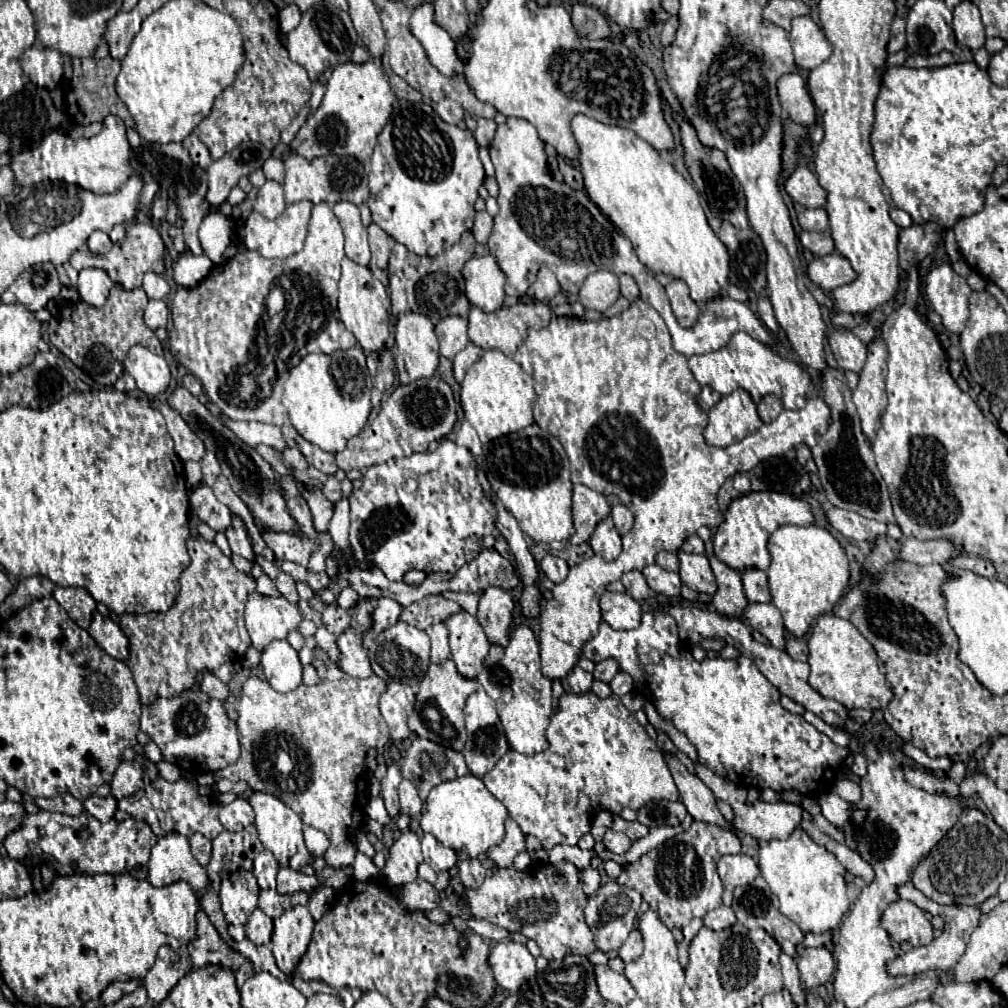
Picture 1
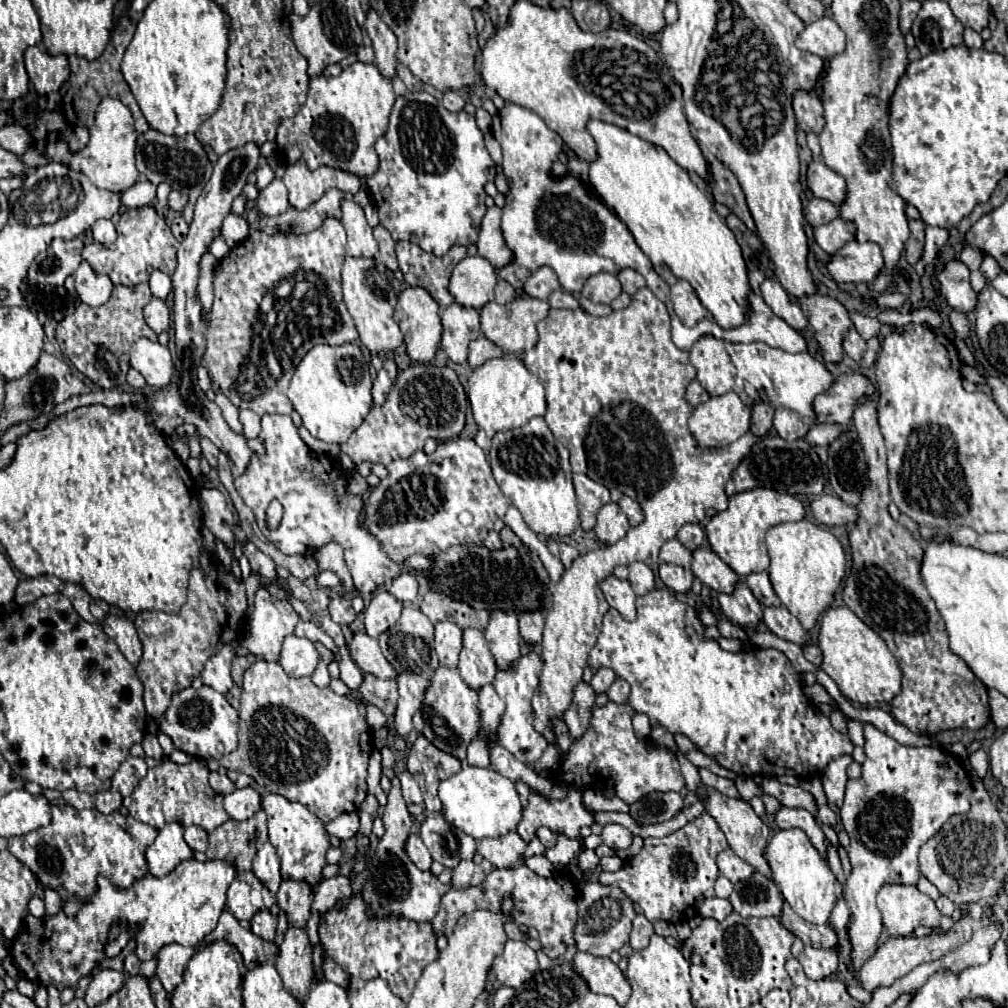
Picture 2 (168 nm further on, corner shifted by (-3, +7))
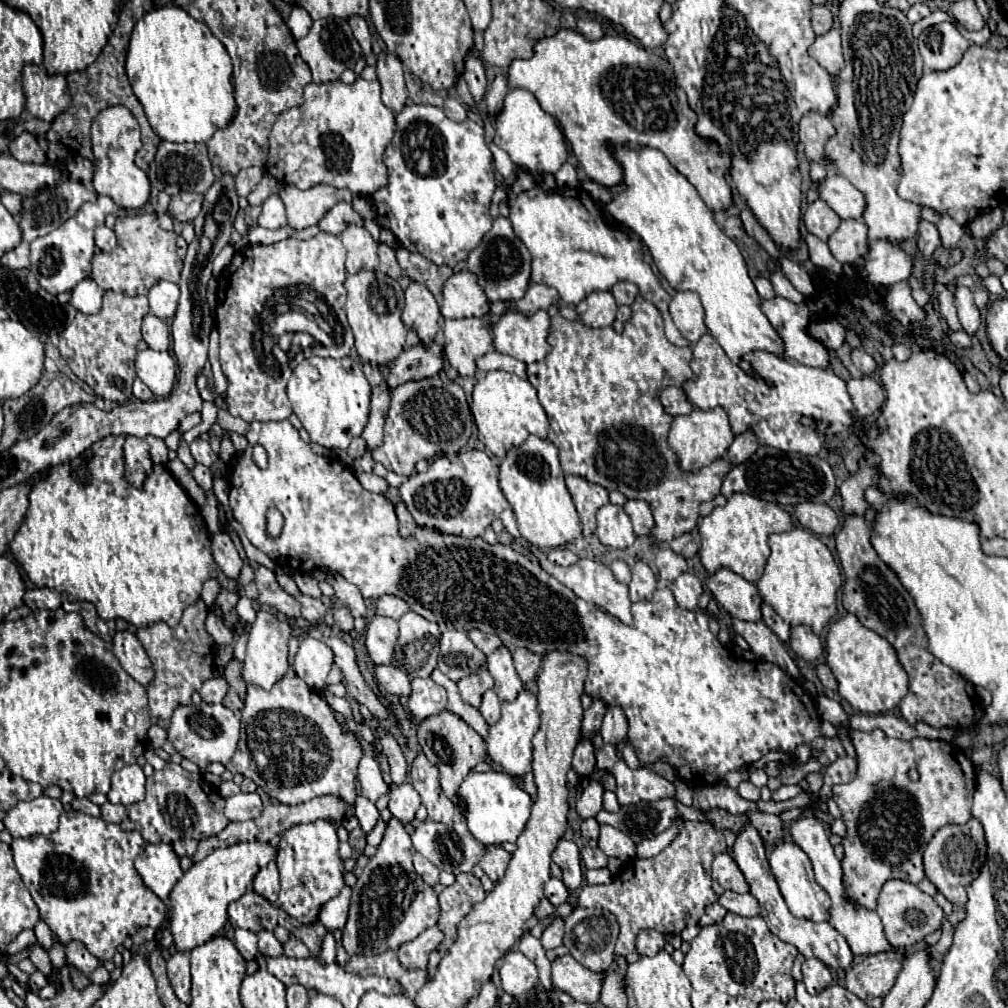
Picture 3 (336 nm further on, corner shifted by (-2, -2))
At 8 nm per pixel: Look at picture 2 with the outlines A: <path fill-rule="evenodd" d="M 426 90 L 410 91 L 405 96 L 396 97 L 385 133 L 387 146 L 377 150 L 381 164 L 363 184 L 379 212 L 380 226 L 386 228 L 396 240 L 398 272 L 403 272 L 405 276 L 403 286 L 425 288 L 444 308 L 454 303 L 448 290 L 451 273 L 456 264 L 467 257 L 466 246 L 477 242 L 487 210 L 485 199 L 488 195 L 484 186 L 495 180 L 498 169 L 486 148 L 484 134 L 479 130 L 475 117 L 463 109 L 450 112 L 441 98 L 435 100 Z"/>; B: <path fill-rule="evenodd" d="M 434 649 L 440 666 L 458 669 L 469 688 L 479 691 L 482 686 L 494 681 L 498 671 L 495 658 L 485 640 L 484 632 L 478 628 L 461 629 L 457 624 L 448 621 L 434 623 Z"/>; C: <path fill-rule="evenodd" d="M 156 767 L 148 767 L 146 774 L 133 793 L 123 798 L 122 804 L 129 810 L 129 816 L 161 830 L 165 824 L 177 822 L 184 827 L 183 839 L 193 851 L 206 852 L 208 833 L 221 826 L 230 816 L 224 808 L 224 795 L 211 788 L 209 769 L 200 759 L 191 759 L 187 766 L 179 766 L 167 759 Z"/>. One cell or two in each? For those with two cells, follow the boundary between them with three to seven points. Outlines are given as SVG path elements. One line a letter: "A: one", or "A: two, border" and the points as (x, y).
A: two, border (396, 241), (411, 241), (434, 255), (444, 254), (454, 244), (465, 247)
B: two, border (464, 629), (462, 631), (462, 647), (458, 654), (457, 668)
C: two, border (184, 827), (195, 824), (208, 832)

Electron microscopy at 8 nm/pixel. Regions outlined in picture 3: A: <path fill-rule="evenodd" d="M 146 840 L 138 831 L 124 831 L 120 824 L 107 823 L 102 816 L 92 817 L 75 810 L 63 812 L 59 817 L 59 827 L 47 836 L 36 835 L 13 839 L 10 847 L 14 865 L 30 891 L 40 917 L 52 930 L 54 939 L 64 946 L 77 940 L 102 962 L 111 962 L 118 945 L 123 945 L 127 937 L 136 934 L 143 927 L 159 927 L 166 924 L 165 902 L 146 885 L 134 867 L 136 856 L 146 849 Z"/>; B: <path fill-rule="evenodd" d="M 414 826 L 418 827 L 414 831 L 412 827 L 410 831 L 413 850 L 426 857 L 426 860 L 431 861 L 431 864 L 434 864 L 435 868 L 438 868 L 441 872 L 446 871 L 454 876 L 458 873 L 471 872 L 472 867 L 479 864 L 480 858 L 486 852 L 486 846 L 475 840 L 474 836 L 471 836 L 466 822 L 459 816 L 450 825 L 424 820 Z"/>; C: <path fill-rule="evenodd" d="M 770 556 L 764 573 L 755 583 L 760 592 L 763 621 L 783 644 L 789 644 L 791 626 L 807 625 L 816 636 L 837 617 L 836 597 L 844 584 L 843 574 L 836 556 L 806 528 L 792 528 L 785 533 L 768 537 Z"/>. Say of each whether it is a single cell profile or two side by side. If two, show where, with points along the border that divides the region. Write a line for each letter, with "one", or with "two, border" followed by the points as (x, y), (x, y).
A: one
B: one
C: two, border (763, 603), (767, 602), (790, 626)

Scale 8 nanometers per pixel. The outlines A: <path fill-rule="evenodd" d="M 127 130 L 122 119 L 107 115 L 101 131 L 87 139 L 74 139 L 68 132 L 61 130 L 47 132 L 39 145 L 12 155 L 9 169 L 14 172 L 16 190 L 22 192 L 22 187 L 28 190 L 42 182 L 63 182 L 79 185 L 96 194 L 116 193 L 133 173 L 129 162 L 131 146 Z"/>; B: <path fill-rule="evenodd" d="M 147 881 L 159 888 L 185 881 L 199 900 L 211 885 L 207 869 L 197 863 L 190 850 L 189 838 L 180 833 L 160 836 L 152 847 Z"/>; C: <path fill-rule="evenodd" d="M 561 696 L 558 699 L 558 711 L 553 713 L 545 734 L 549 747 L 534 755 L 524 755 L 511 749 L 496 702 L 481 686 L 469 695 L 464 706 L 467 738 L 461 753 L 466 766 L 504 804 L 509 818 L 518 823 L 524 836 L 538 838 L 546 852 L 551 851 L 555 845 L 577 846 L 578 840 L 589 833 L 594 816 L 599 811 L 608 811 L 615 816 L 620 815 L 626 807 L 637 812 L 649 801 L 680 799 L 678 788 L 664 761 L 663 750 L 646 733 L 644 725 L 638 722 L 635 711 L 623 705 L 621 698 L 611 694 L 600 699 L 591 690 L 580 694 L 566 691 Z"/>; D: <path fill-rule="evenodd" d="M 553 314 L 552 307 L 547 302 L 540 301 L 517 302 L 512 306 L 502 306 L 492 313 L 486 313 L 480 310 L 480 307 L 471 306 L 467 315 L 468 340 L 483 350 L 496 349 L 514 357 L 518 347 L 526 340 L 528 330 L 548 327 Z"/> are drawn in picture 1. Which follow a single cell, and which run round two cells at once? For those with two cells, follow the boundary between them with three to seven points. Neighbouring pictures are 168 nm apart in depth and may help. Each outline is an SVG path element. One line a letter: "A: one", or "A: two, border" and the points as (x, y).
A: one
B: one
C: two, border (510, 747), (495, 763), (480, 777)
D: one

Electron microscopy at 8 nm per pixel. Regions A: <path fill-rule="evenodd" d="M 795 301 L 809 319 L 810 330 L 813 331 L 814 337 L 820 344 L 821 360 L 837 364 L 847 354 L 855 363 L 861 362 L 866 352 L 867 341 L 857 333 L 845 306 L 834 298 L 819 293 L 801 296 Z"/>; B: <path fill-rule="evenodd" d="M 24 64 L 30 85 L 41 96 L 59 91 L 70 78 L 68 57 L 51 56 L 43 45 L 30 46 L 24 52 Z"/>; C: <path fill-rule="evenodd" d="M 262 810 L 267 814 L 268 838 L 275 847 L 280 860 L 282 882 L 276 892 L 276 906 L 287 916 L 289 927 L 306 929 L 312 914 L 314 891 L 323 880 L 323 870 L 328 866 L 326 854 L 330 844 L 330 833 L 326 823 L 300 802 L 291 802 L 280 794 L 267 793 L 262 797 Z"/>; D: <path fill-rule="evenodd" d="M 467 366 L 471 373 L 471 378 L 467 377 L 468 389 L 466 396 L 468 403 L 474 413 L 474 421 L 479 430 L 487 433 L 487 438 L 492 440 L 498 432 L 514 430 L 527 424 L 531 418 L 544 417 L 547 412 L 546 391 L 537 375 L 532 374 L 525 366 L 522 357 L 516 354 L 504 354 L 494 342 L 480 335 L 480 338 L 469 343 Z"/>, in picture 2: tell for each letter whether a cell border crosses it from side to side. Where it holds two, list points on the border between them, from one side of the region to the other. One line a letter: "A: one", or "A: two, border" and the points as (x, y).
A: two, border (854, 327), (842, 339), (841, 347), (844, 355)
B: one
C: two, border (282, 879), (306, 881), (313, 891)
D: two, border (504, 356), (487, 359), (470, 370)

